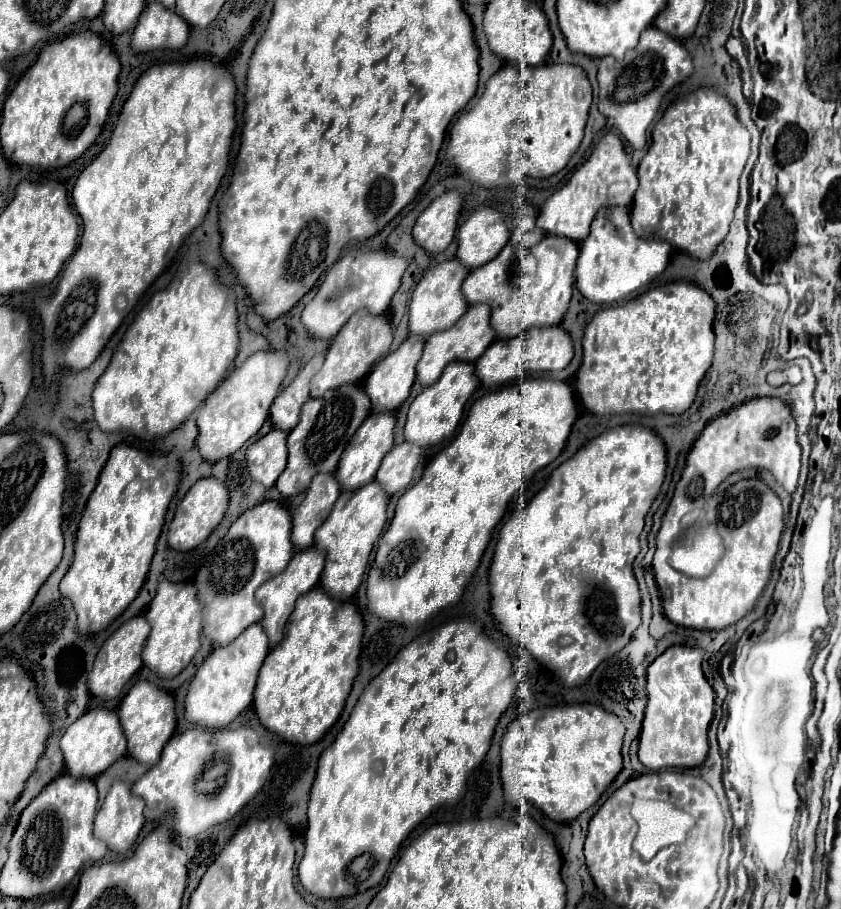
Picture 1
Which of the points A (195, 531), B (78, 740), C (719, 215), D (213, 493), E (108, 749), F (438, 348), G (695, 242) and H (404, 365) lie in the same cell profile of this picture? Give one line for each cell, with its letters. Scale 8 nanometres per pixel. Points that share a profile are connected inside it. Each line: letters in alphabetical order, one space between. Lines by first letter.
A D
B E
C G
F
H

